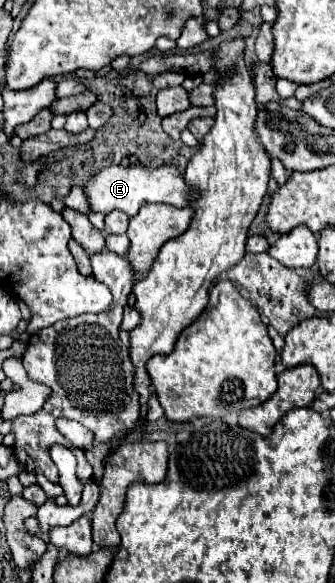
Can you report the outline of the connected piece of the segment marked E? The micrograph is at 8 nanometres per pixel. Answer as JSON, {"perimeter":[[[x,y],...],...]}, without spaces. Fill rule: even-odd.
{"perimeter":[[[110,166],[88,178],[84,186],[84,194],[88,198],[90,212],[108,214],[112,210],[120,210],[120,212],[126,212],[128,216],[136,216],[138,210],[150,202],[164,202],[176,208],[184,208],[188,186],[184,178],[180,176],[180,172],[174,170],[172,166],[164,166],[156,170],[148,170],[144,166],[142,168],[140,166],[126,166],[126,168]]]}

